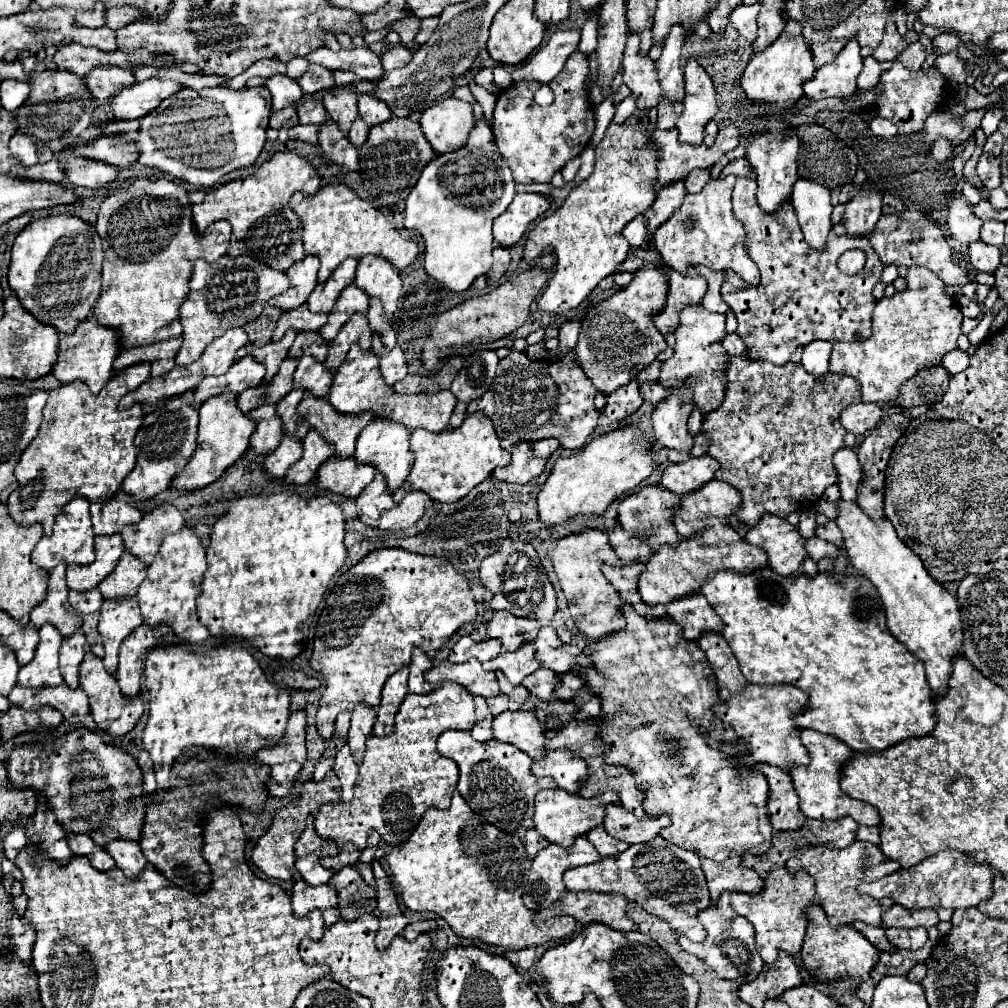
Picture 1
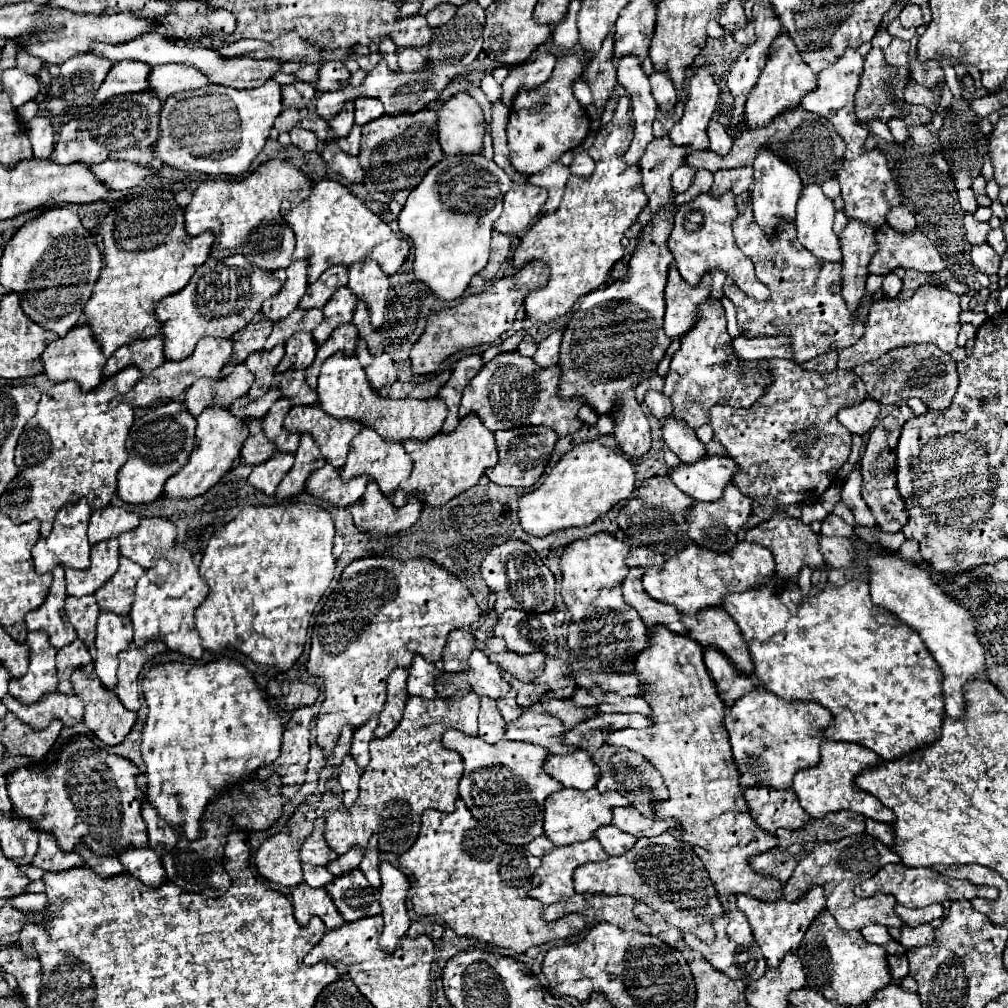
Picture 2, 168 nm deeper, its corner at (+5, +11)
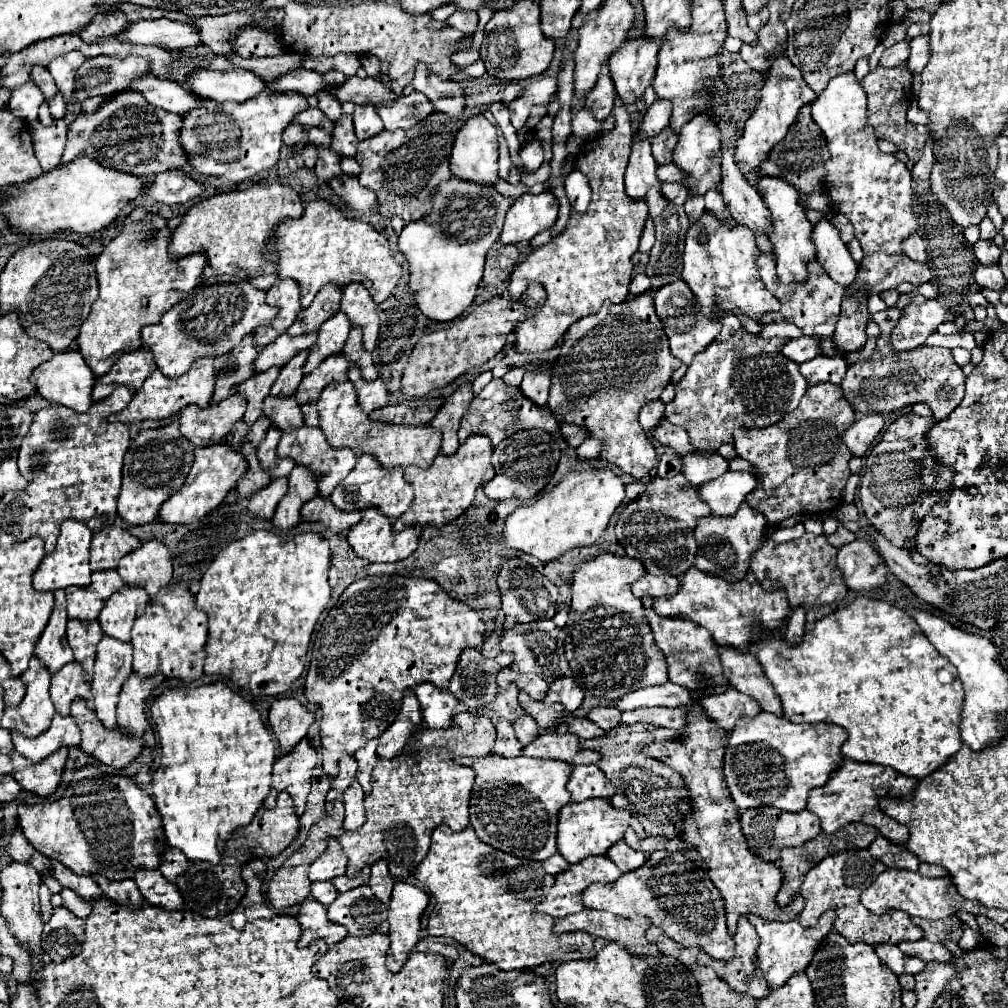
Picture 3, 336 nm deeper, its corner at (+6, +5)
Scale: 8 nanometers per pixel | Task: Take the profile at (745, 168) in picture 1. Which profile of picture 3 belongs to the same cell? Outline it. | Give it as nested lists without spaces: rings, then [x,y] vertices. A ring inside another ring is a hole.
[[[718,188],[708,190],[708,192],[704,194],[704,200],[706,200],[706,210],[714,212],[718,218],[722,218],[722,220],[726,220],[726,222],[730,222],[730,224],[736,224],[734,218],[730,216],[730,212],[728,212],[728,208],[726,208],[726,204],[724,204],[722,194],[720,194]]]

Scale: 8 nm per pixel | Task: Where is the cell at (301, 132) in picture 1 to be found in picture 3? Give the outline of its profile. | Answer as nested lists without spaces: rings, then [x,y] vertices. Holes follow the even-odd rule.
[[[306,144],[306,146],[302,146],[302,150],[300,150],[300,156],[302,156],[302,160],[304,160],[304,166],[306,166],[306,168],[314,168],[314,164],[316,164],[316,158],[318,158],[318,150],[316,150],[314,146]]]

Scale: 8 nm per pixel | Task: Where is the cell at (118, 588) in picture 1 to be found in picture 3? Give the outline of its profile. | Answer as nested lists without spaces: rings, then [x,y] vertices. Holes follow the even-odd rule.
[[[124,586],[122,592],[114,592],[98,616],[104,634],[128,642],[138,608],[144,608],[146,604],[148,592],[142,586]]]

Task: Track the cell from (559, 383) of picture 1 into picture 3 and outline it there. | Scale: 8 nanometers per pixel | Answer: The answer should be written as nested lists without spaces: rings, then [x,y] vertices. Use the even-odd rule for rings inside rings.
[[[494,378],[488,386],[482,388],[482,392],[476,398],[472,398],[466,414],[462,416],[458,438],[460,442],[464,442],[470,434],[484,434],[492,440],[494,446],[498,446],[504,438],[528,428],[542,428],[550,434],[556,434],[560,430],[560,422],[554,420],[554,414],[548,410],[548,406],[536,406],[530,398],[522,394],[520,388],[506,384],[502,378]]]

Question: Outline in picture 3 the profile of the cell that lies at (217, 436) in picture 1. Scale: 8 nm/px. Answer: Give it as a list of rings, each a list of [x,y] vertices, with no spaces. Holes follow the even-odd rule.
[[[222,442],[222,444],[212,444],[206,448],[196,448],[194,450],[194,462],[192,468],[186,476],[186,482],[180,486],[178,492],[174,492],[160,508],[158,518],[162,522],[172,522],[172,524],[188,524],[194,520],[200,520],[202,516],[206,516],[208,512],[212,512],[228,494],[228,490],[232,490],[236,486],[236,482],[244,476],[246,472],[246,458],[242,456],[240,450],[236,450],[234,446]]]

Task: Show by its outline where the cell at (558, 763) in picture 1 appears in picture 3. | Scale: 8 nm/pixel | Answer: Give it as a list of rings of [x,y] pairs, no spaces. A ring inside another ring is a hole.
[[[596,764],[572,766],[566,788],[572,794],[572,802],[584,802],[596,796],[610,798],[614,794],[612,782],[606,778],[606,774]]]

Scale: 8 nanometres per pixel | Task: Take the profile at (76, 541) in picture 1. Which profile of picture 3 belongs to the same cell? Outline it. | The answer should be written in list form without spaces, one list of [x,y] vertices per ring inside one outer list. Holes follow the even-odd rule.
[[[66,520],[62,522],[60,536],[56,542],[56,548],[52,554],[46,554],[42,558],[42,564],[34,572],[34,588],[36,590],[58,590],[58,588],[68,588],[68,586],[88,586],[90,584],[90,540],[92,540],[92,530],[78,520]]]

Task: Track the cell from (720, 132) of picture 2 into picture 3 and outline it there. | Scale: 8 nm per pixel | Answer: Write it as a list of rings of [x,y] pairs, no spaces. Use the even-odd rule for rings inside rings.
[[[722,146],[722,182],[720,192],[726,200],[726,206],[732,218],[738,224],[748,226],[750,230],[760,230],[764,234],[770,232],[770,212],[766,212],[764,200],[758,196],[758,190],[750,186],[742,172],[738,172],[734,150]]]

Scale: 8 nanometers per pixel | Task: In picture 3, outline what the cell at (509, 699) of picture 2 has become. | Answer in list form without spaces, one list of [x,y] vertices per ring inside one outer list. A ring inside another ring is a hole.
[[[530,714],[520,716],[520,720],[514,722],[514,730],[516,730],[516,738],[520,740],[520,744],[528,744],[538,736],[538,724],[534,722]]]

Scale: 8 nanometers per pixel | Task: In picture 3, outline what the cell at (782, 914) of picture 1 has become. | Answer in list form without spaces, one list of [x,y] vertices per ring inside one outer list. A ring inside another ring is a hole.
[[[826,910],[826,912],[818,918],[816,926],[802,928],[798,920],[794,920],[794,922],[792,922],[792,920],[790,920],[790,922],[772,922],[772,920],[764,920],[764,918],[760,918],[760,916],[754,916],[754,914],[748,916],[750,924],[756,928],[758,938],[760,938],[760,946],[758,946],[758,950],[756,950],[756,956],[758,956],[758,966],[760,966],[760,970],[762,970],[762,974],[764,974],[764,978],[766,978],[766,982],[768,982],[770,988],[778,988],[778,986],[782,986],[792,974],[806,970],[806,966],[808,966],[810,960],[812,960],[814,950],[816,950],[818,944],[820,944],[820,940],[826,936],[826,932],[832,930],[834,918],[836,918],[834,910]]]

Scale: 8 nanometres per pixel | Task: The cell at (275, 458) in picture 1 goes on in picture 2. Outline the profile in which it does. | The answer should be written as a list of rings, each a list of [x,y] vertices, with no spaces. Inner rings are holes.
[[[273,454],[273,458],[269,462],[263,462],[253,468],[247,482],[255,490],[259,490],[267,496],[273,496],[279,482],[291,470],[291,466],[293,466],[293,454]]]

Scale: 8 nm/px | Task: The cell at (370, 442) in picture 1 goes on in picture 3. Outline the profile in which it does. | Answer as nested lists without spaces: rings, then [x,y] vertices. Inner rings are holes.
[[[360,456],[356,468],[350,472],[348,478],[342,480],[342,484],[338,484],[338,488],[334,488],[334,494],[330,498],[340,510],[362,510],[376,506],[388,518],[398,518],[412,502],[414,490],[402,476],[402,468],[382,468],[382,464],[374,460],[374,456]]]

